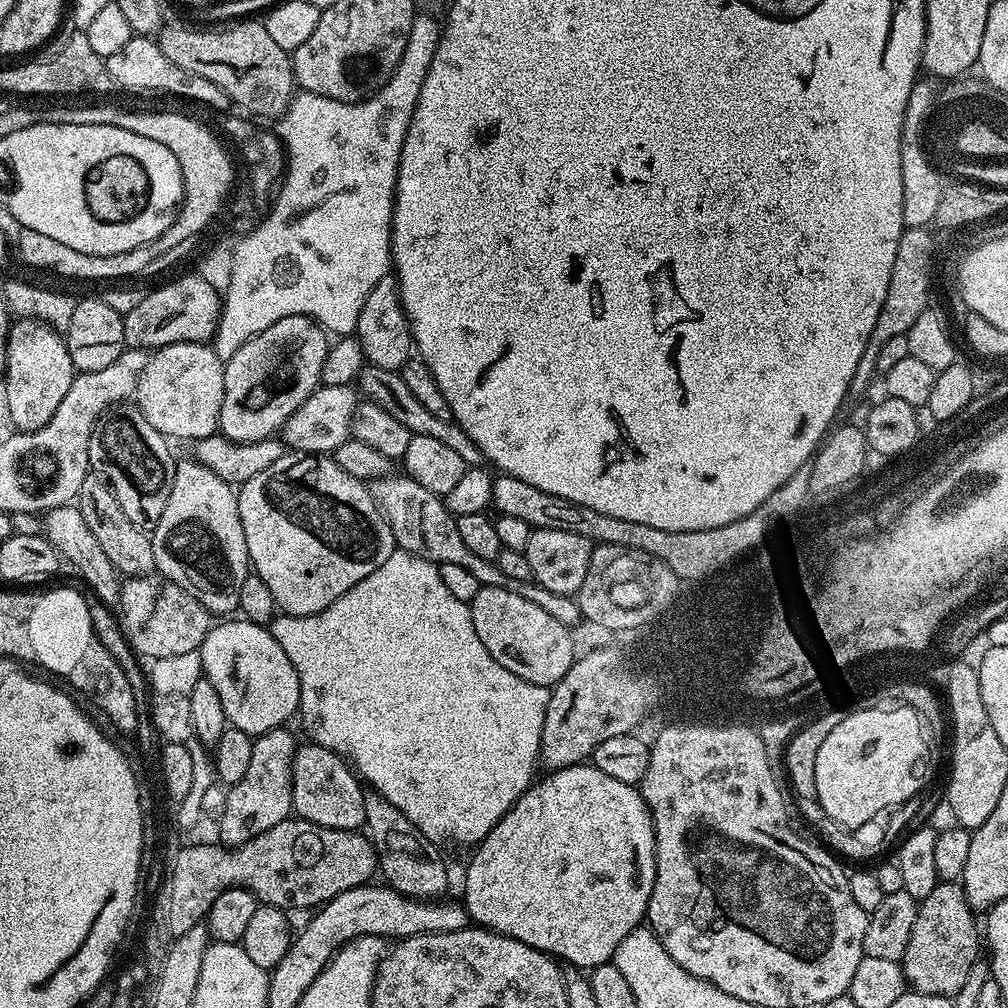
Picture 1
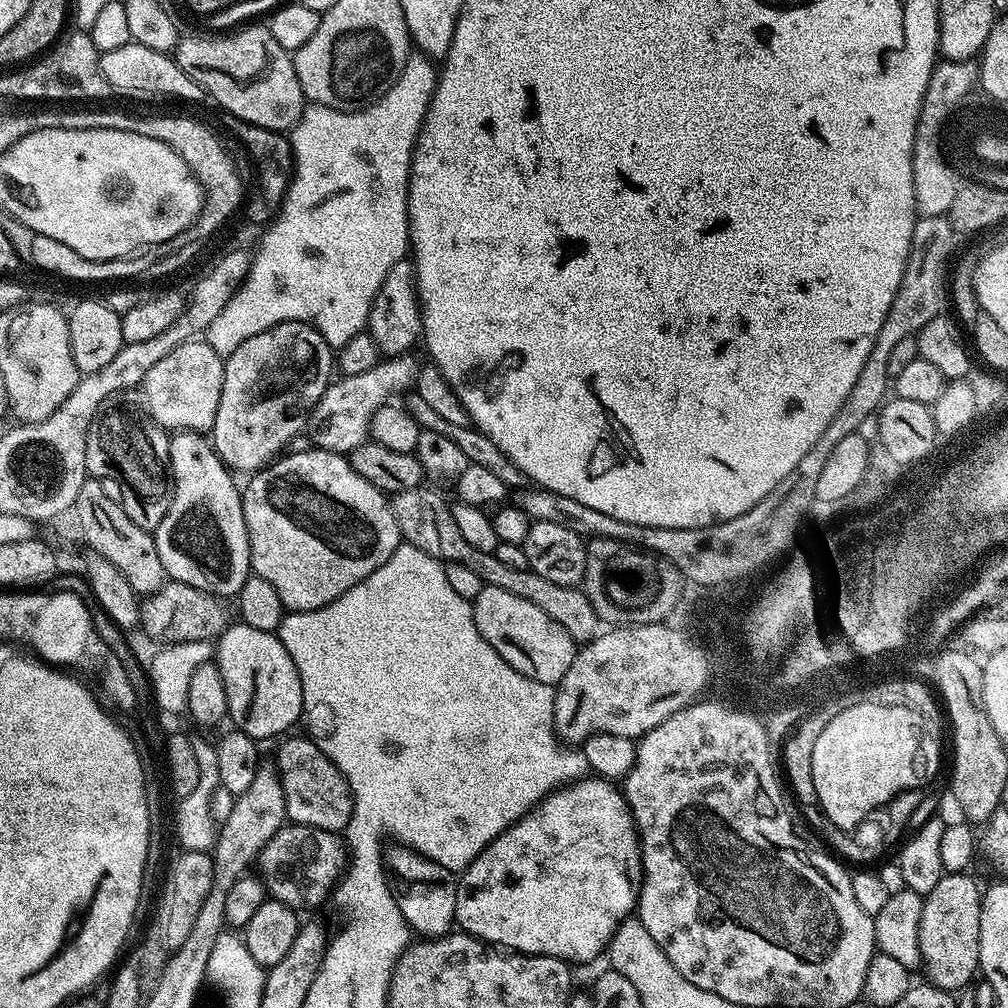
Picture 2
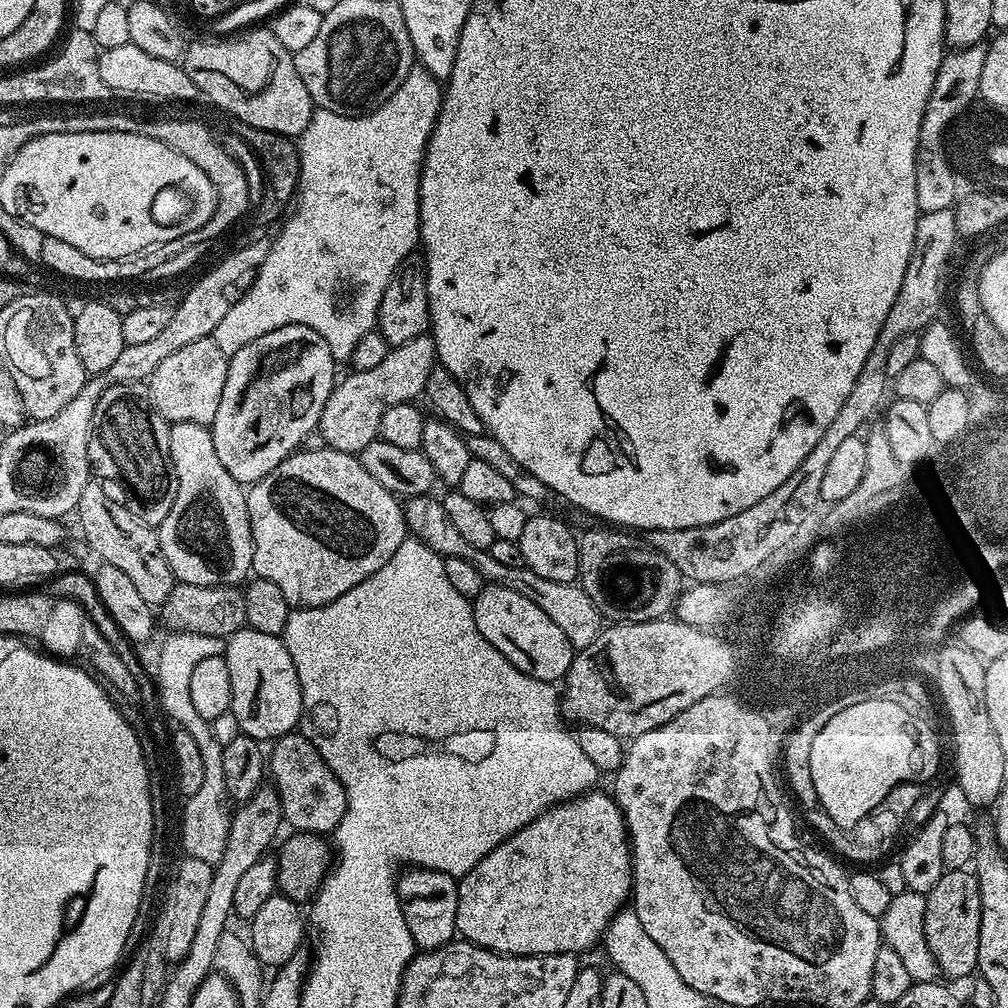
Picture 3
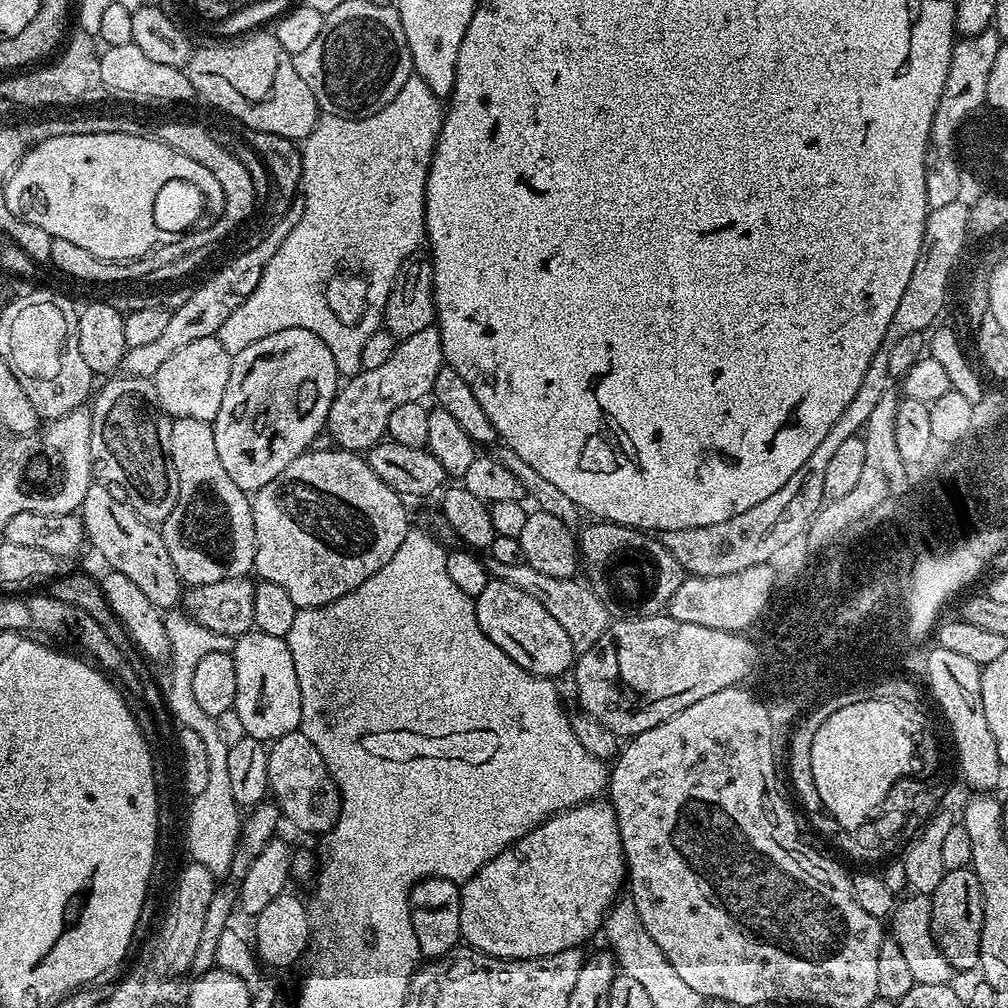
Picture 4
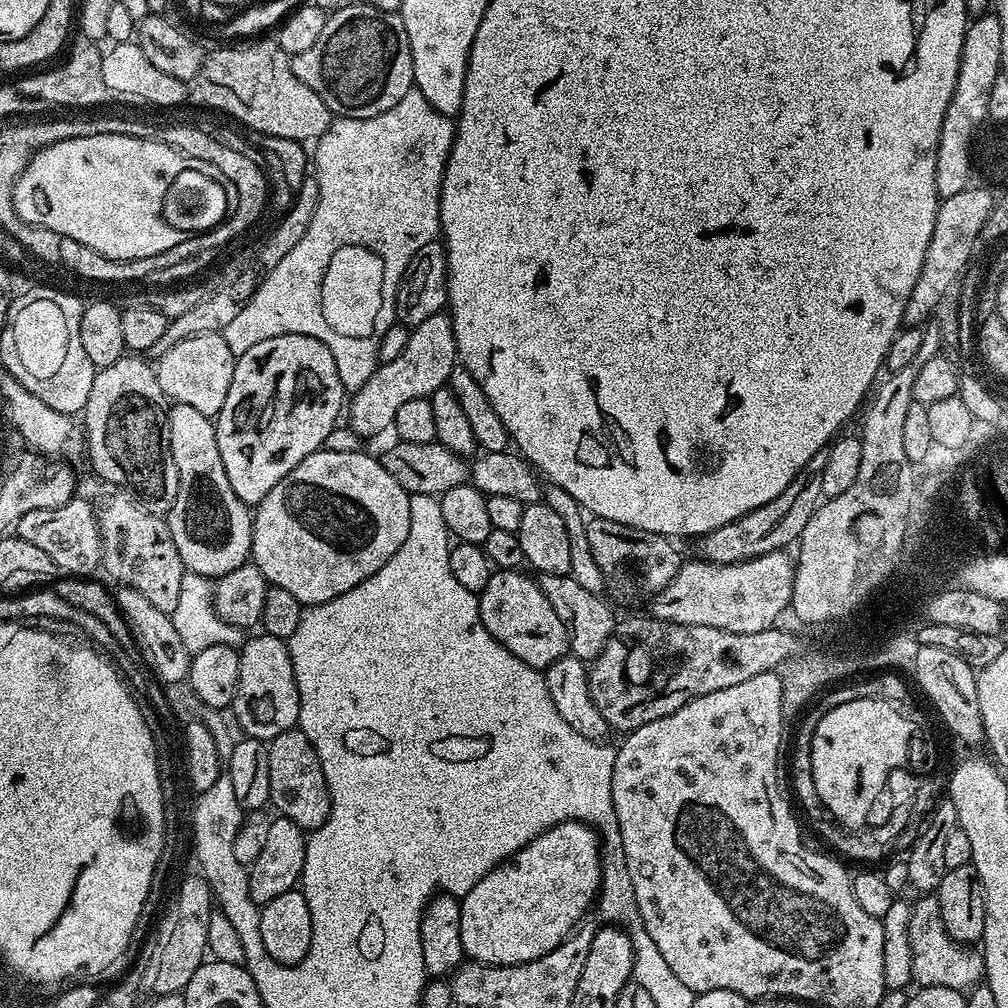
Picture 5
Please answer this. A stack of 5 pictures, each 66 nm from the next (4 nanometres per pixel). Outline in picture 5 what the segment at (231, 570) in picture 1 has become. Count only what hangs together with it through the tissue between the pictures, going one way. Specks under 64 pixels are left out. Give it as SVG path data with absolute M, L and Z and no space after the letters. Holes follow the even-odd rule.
M173 403L171 407L168 412L168 437L170 450L174 454L174 466L178 466L178 498L174 498L174 506L166 517L170 538L174 538L178 558L182 558L187 571L199 576L219 578L249 563L252 555L253 513L249 505L244 504L238 494L234 494L234 486L230 486L230 478L226 478L226 466L222 466L222 454L218 454L213 417L202 414L202 410L194 410L194 406Z

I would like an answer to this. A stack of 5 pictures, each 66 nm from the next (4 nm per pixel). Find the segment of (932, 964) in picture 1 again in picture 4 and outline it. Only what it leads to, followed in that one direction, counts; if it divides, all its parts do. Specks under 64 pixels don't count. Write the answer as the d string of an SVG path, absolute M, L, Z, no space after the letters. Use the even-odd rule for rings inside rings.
M971 868L945 872L938 890L932 892L932 937L940 953L957 973L979 969L982 926L984 925L984 895L976 873Z

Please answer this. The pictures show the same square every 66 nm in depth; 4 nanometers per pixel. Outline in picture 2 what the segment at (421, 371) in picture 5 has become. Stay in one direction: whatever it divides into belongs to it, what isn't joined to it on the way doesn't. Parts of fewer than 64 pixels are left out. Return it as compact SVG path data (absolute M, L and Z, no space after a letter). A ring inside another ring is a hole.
M405 354L384 358L376 367L366 370L366 374L354 374L336 381L320 392L320 400L313 406L310 413L310 432L315 447L327 452L347 454L356 449L359 444L369 439L368 426L374 416L374 410L389 403L395 392L407 393L413 387L416 379L418 360L415 355Z

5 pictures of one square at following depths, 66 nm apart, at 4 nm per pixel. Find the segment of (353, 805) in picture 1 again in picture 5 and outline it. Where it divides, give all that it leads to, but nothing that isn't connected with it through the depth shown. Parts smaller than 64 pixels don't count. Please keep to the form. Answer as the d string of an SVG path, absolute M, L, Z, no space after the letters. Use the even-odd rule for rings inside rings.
M299 727L278 734L273 740L267 741L268 761L270 762L270 804L276 807L283 819L294 822L299 828L311 830L322 826L330 814L330 790L326 786L326 778L322 774L322 762L318 762L318 754L314 746L310 746L310 738L300 731Z

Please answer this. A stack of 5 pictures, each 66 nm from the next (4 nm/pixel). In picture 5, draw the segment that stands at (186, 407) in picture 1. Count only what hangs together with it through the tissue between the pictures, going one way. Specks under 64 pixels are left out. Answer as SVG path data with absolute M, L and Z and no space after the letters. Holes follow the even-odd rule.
M219 332L198 334L170 346L166 354L155 361L156 377L160 389L169 401L194 406L194 410L202 410L202 414L215 417L222 410L222 402L226 402L226 394L230 391L230 378L234 378L234 366L237 356L226 346L226 338Z

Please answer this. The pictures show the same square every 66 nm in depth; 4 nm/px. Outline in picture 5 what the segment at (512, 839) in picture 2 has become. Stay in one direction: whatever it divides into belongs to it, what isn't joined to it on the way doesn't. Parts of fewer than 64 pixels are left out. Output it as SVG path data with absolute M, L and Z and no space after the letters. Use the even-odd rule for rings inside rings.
M567 820L546 830L534 842L522 846L514 855L490 870L460 900L462 946L469 961L478 964L525 964L550 954L585 919L584 911L593 907L602 879L602 840L591 824Z

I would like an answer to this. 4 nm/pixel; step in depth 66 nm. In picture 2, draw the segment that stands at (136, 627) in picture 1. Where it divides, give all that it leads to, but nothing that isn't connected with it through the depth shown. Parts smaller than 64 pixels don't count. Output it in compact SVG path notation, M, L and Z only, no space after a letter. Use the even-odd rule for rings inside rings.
M169 579L161 586L159 590L143 597L140 607L139 627L144 628L144 632L152 640L164 640L160 642L171 642L173 644L185 644L186 642L209 642L215 641L225 628L229 627L230 619L224 613L224 608L217 597L206 594L202 590L198 590L194 586L186 586L182 582Z

